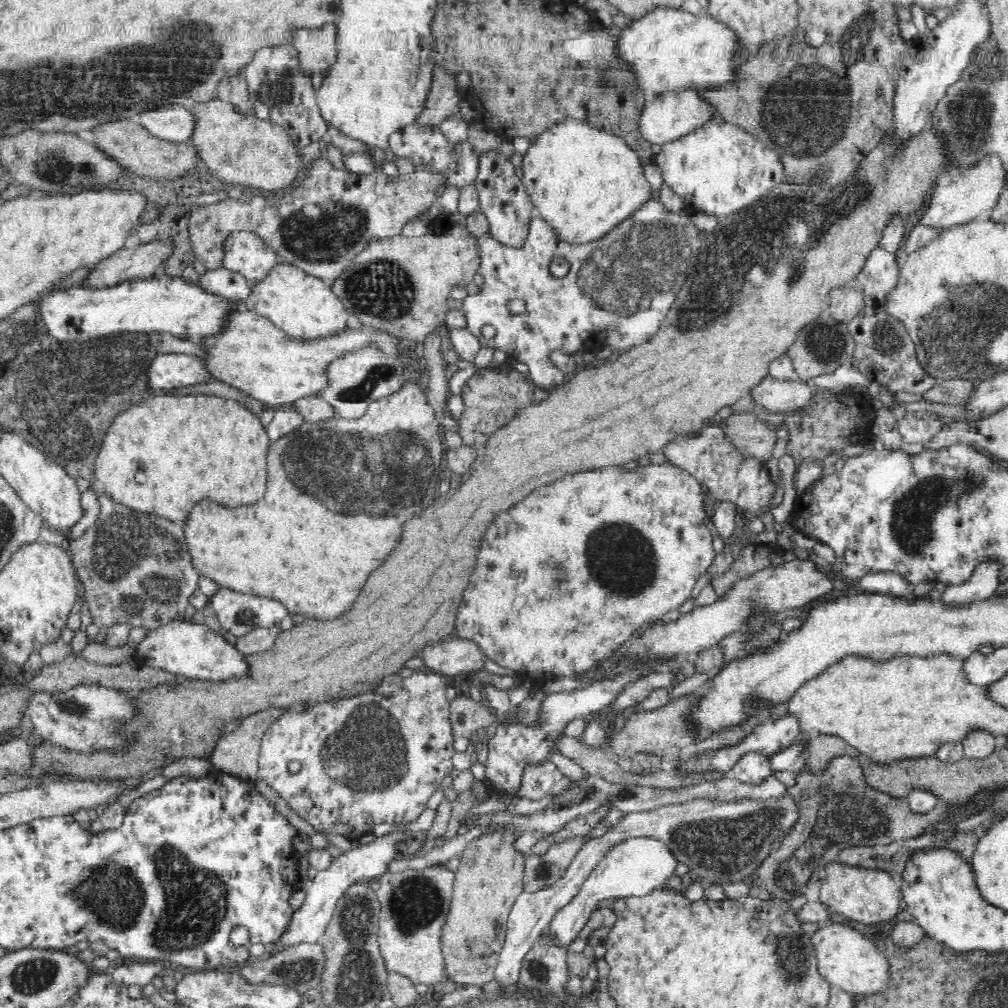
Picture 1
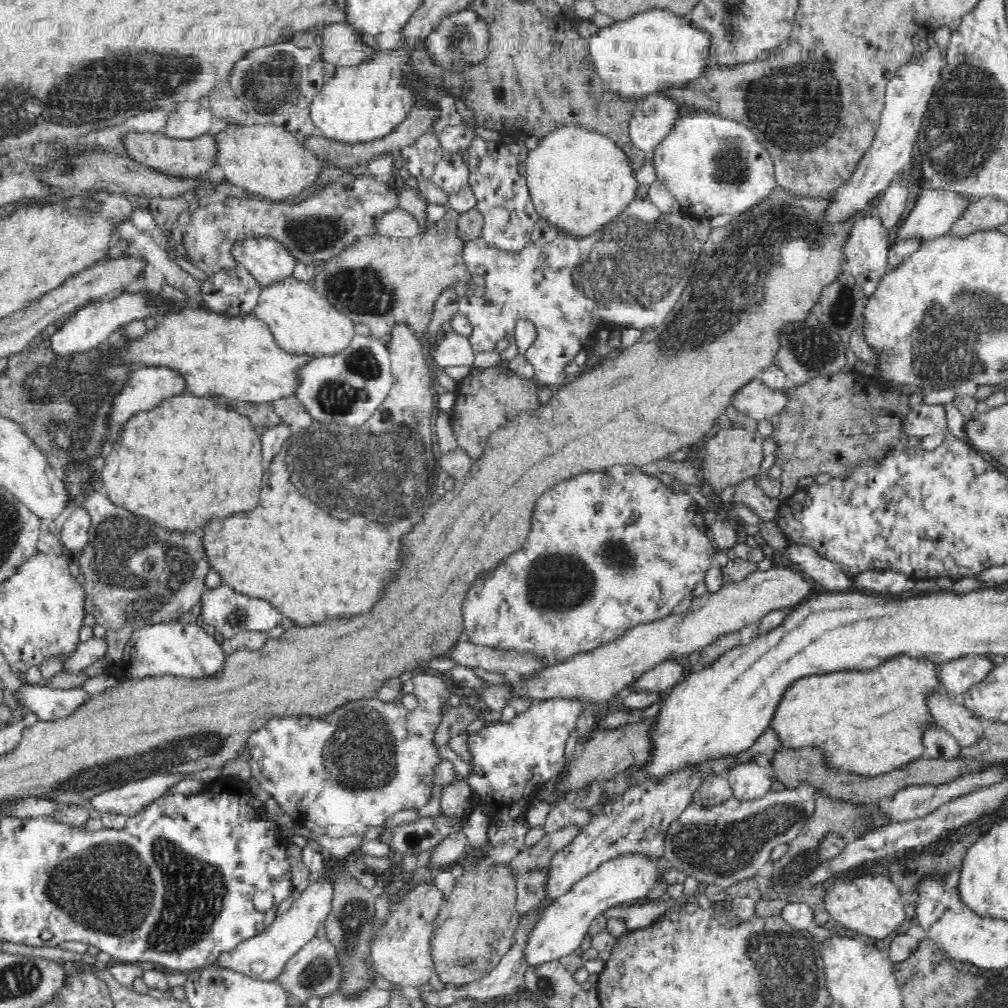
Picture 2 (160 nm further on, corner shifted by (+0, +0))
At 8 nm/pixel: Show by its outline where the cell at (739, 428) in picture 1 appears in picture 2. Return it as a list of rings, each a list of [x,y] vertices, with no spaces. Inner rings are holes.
[[[728,428],[728,430],[715,429],[705,439],[704,460],[702,460],[702,474],[706,479],[706,488],[715,491],[726,486],[734,486],[746,478],[754,477],[762,468],[764,460],[764,434],[750,432],[744,428]]]

